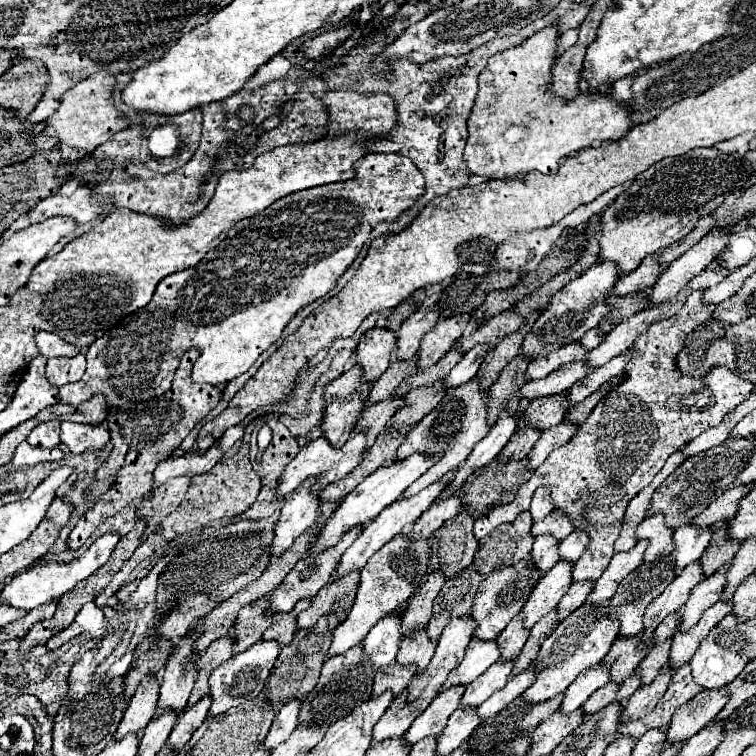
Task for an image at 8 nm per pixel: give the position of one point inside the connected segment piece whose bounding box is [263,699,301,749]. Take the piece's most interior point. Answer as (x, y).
(287, 719)

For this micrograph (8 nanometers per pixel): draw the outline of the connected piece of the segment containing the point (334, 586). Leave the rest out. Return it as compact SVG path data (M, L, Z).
M353 569L351 573L339 577L337 581L327 583L315 597L313 605L299 613L297 627L311 627L317 623L321 615L327 615L331 629L335 629L339 623L343 623L353 607L355 595L359 587L359 569Z

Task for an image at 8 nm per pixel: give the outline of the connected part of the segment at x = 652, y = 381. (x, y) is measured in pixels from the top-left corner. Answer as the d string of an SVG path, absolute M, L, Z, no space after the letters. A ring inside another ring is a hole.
M699 289L687 297L677 315L651 325L643 335L639 335L631 349L633 359L627 365L627 381L603 397L603 401L595 407L591 417L587 417L571 443L555 449L535 469L533 477L521 485L517 497L511 503L495 507L475 521L475 537L481 539L489 535L501 523L513 523L517 513L529 509L529 501L535 489L545 485L551 489L555 507L571 515L571 519L575 519L575 529L583 529L591 537L587 551L573 565L575 581L599 579L615 555L613 545L619 537L627 503L653 481L671 453L687 445L703 431L719 425L723 417L739 403L743 403L755 389L751 381L741 379L727 367L711 369L707 377L701 379L685 377L677 369L675 361L687 335L703 325L713 315L713 311L715 305L705 305L703 289ZM705 387L709 387L709 405L703 407L697 401L691 405L691 399Z

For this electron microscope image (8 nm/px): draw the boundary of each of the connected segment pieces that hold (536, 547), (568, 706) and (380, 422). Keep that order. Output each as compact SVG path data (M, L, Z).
M539 535L535 537L535 543L533 543L533 551L531 551L531 557L533 561L537 563L537 567L541 571L549 571L553 565L559 563L559 539L555 539L553 535Z
M597 663L591 669L583 671L569 685L569 689L565 691L565 697L563 697L563 703L561 703L561 711L565 711L565 713L577 711L591 697L591 693L595 693L597 689L601 689L609 681L611 681L609 667L605 667L603 663Z
M391 395L387 397L385 401L379 401L379 403L373 403L369 405L365 411L363 411L363 417L359 419L355 431L359 433L367 433L367 441L375 443L377 435L389 425L389 419L397 413L397 409L405 405L405 395Z

